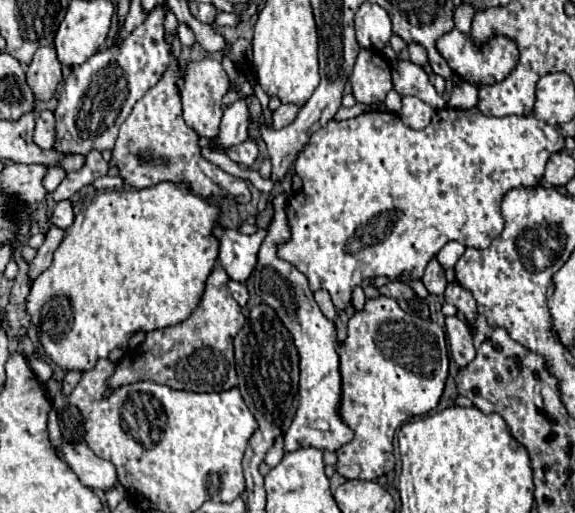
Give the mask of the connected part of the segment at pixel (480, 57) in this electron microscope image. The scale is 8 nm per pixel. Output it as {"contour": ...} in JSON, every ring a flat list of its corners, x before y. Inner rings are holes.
{"contour":[[457,28,441,36,441,40,437,40,437,50,441,52,441,56,445,56,447,64,453,68,457,76,461,76,465,82,477,88,481,88,481,84,497,84,505,80,505,76,509,76,509,72,517,66,517,60,519,60,517,46,507,36,493,36,493,40,485,44,485,48,477,48,477,44,469,40,469,34,459,32]]}

